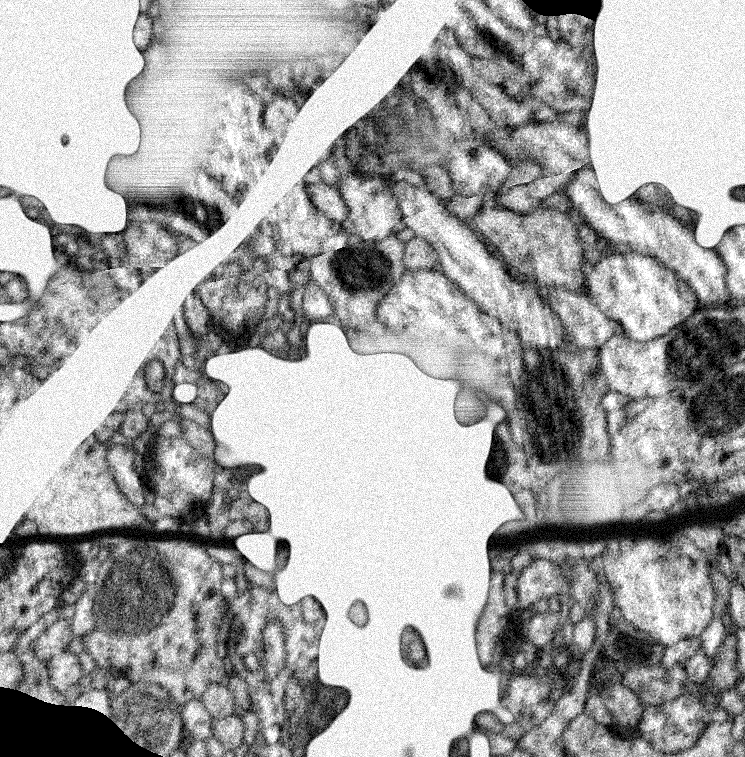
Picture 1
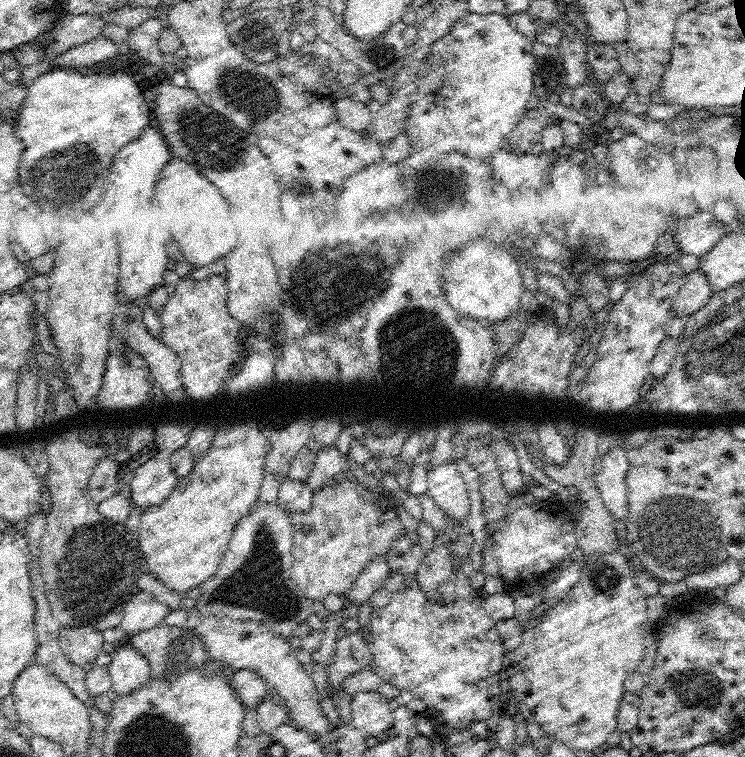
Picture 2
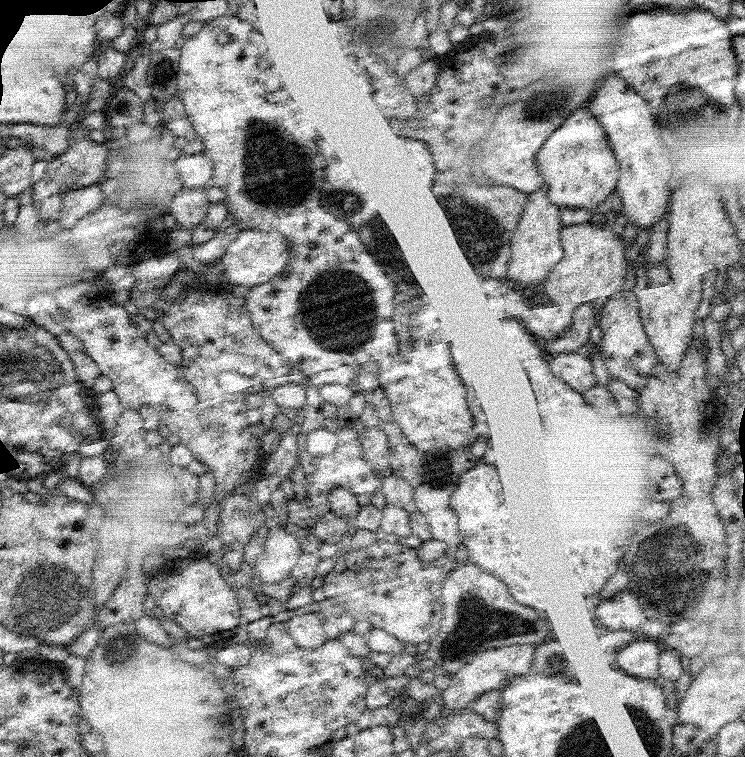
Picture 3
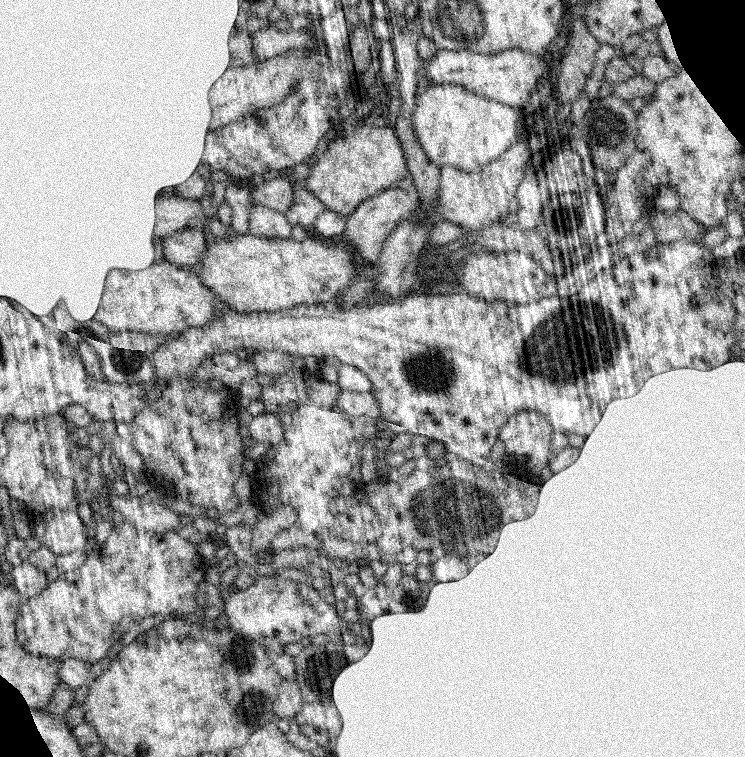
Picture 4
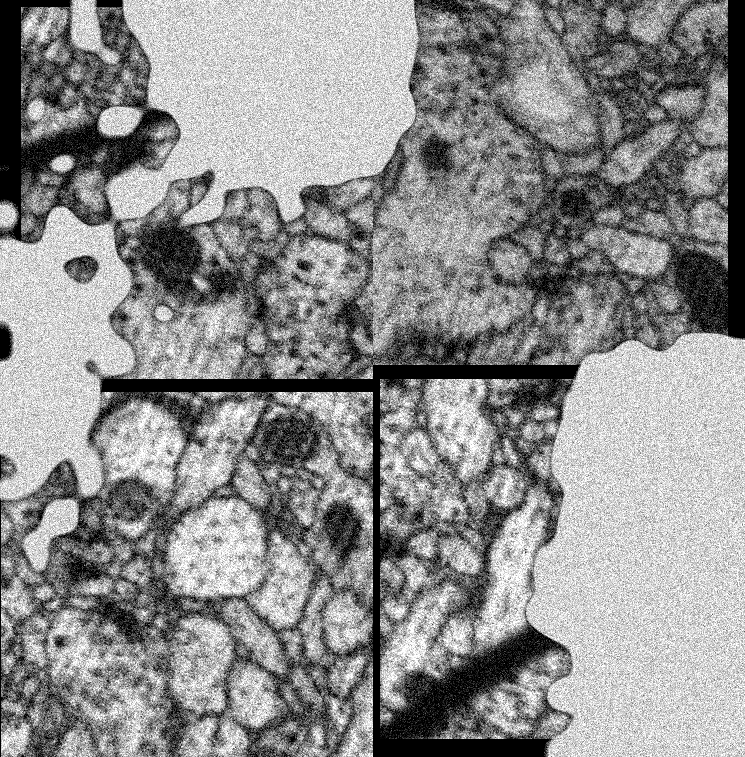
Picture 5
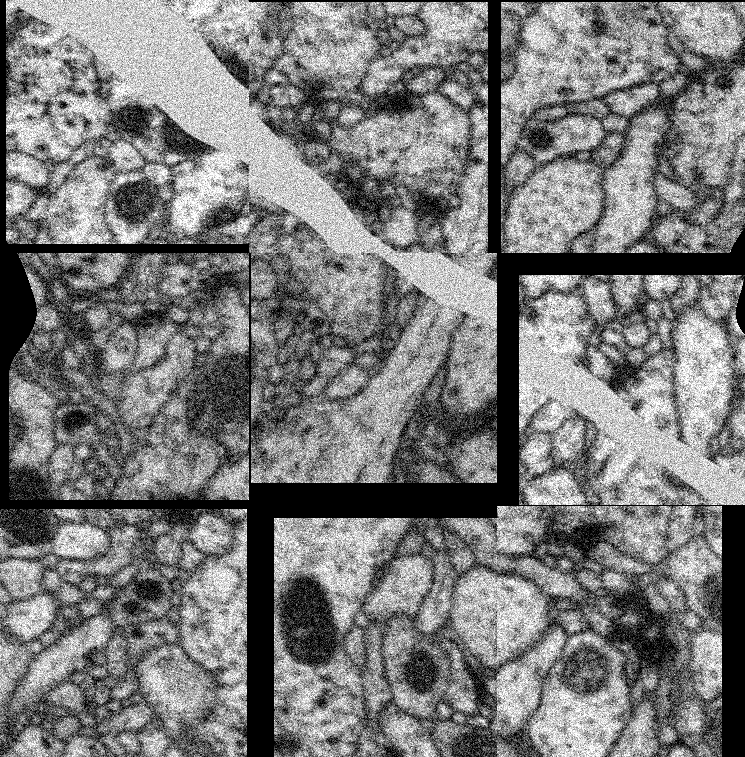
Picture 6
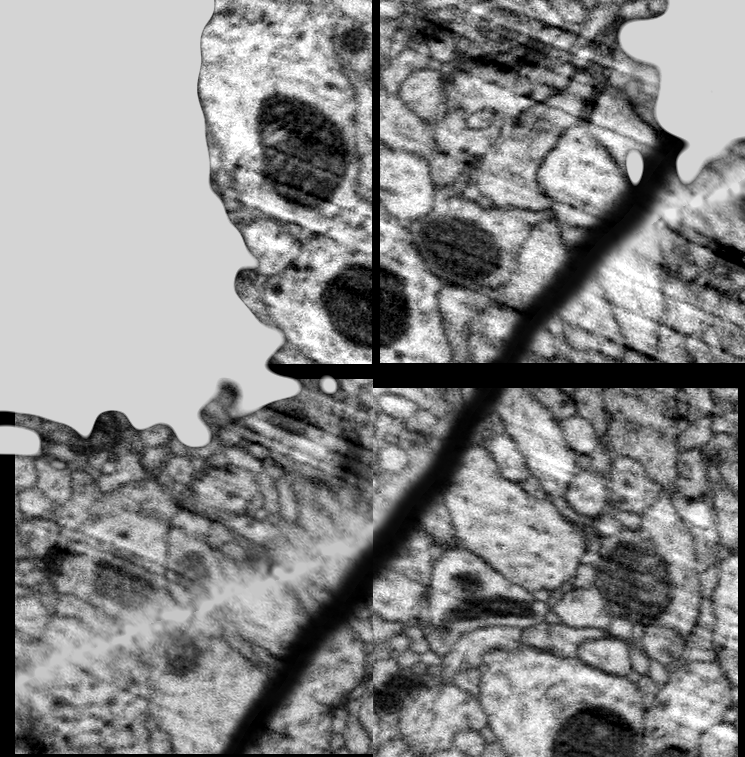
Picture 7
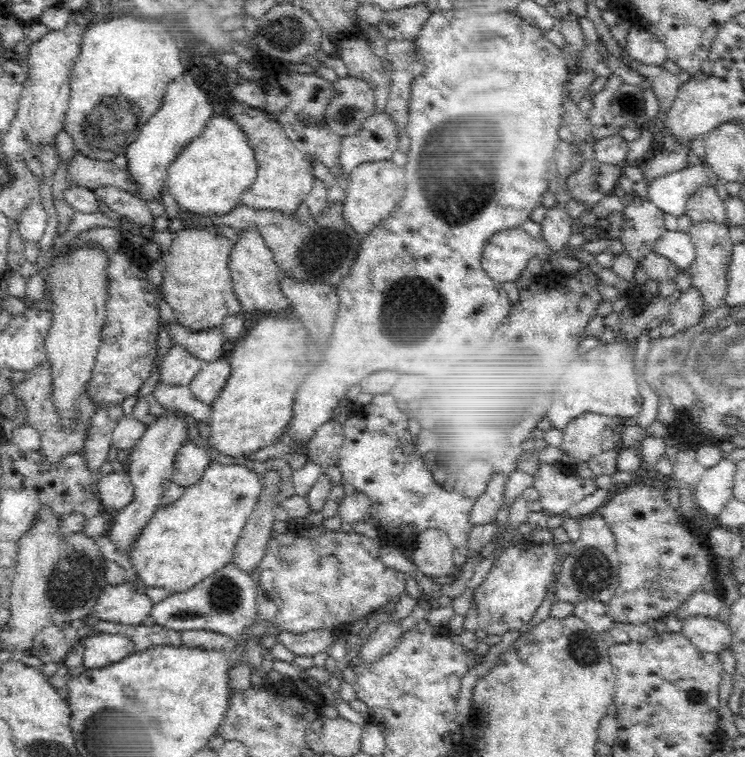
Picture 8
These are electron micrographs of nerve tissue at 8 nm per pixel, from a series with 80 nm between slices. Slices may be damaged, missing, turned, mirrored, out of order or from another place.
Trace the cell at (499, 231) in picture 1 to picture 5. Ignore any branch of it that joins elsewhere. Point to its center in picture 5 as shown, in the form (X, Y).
(201, 650)

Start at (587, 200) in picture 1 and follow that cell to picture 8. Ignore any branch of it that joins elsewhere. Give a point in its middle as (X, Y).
(186, 109)

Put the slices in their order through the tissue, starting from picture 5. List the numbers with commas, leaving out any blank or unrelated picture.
5, 6, 4, 8, 7, 3, 2, 1

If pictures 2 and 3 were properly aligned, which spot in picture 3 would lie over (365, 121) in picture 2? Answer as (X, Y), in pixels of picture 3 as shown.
(397, 89)

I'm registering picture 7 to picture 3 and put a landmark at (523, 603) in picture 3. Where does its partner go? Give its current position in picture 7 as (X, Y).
(515, 585)

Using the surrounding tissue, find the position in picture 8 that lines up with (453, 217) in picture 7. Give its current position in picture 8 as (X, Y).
(331, 221)

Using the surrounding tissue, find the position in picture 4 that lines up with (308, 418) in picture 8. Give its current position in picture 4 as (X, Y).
(285, 333)

